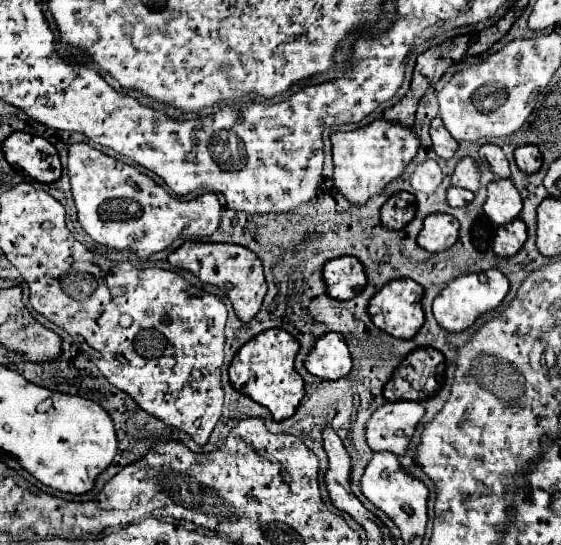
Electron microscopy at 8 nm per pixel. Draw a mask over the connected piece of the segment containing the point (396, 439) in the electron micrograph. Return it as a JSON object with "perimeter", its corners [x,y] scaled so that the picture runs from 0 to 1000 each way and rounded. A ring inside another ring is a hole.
{"perimeter":[[[701,736],[672,747],[651,783],[658,820],[718,835],[754,758],[758,750],[747,736]]]}

